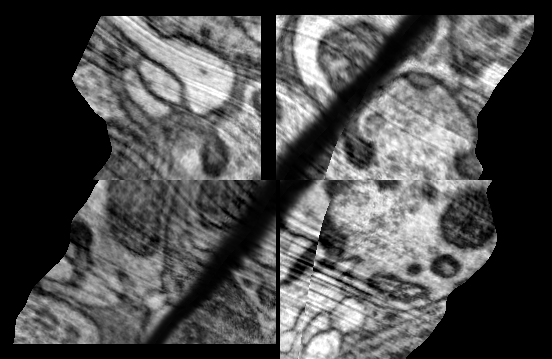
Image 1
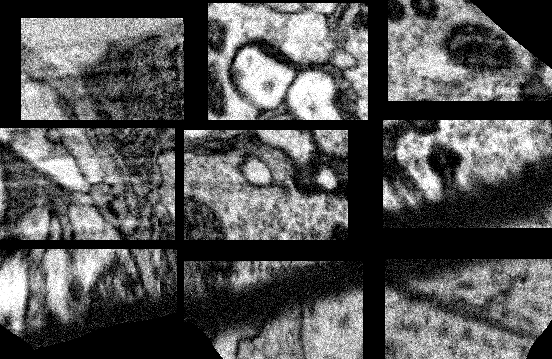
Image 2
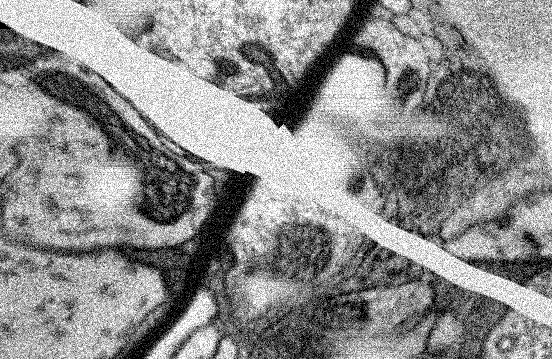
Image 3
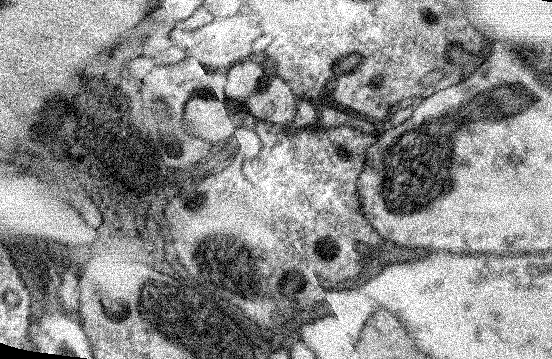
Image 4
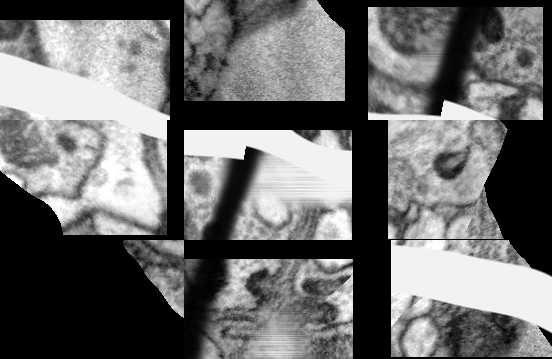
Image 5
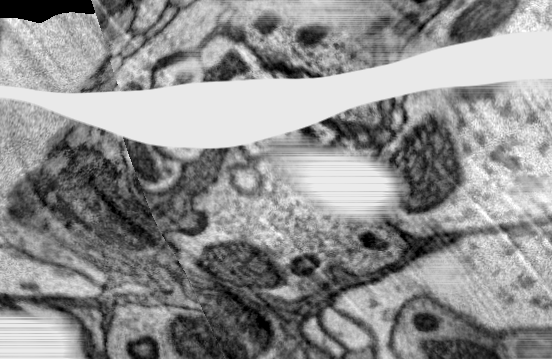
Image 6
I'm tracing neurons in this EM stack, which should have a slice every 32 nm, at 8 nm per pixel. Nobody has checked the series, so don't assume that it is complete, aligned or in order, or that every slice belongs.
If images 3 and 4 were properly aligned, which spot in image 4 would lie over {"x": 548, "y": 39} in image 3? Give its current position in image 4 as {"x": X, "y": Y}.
{"x": 26, "y": 26}

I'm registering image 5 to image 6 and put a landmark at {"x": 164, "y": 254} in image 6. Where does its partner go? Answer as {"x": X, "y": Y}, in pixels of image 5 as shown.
{"x": 268, "y": 312}

